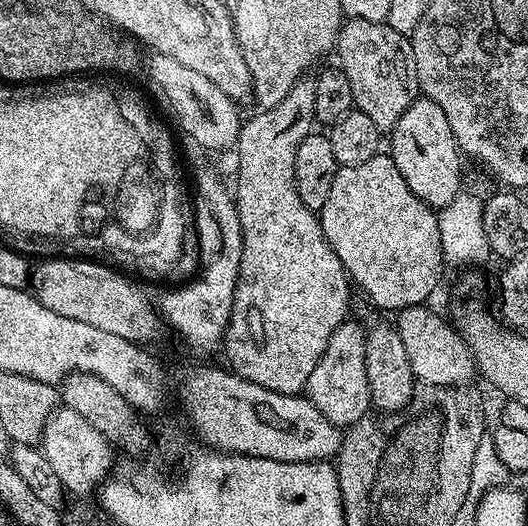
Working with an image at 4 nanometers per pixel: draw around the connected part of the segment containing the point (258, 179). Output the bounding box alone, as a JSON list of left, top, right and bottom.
[224,76,352,394]

